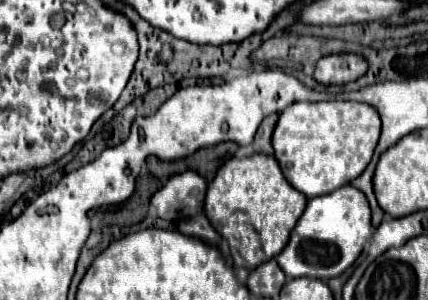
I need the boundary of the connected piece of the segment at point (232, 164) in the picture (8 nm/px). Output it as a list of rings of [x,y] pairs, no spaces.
[[[254,153],[250,157],[230,159],[218,169],[214,181],[208,185],[204,213],[212,227],[228,241],[234,267],[256,269],[286,247],[306,203],[308,197],[286,181],[276,157]]]

